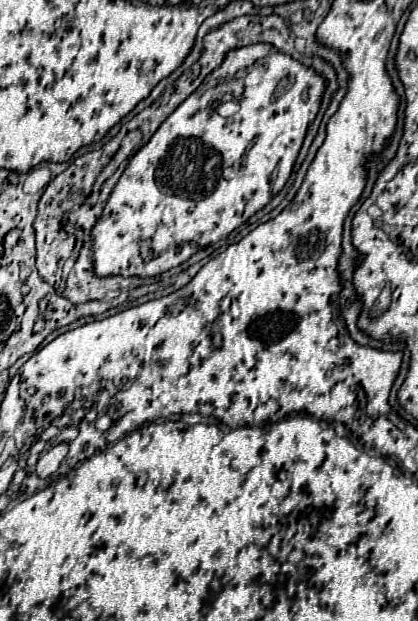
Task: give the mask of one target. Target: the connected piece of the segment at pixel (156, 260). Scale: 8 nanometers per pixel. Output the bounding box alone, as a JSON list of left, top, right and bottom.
[92,43,326,277]

